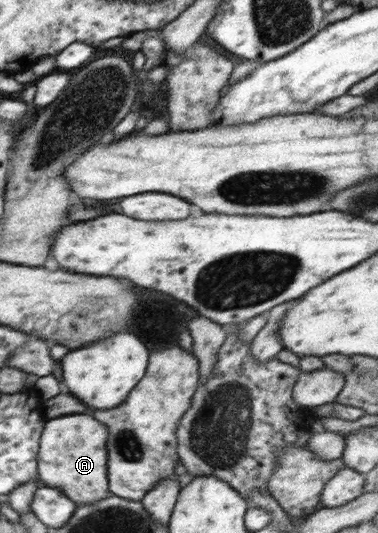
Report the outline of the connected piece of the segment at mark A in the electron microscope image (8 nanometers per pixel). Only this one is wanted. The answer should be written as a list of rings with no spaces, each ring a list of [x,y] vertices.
[[[89,414],[48,419],[43,429],[43,452],[38,452],[38,480],[42,486],[61,489],[79,506],[113,496],[107,488],[107,434],[110,432],[105,425]]]

